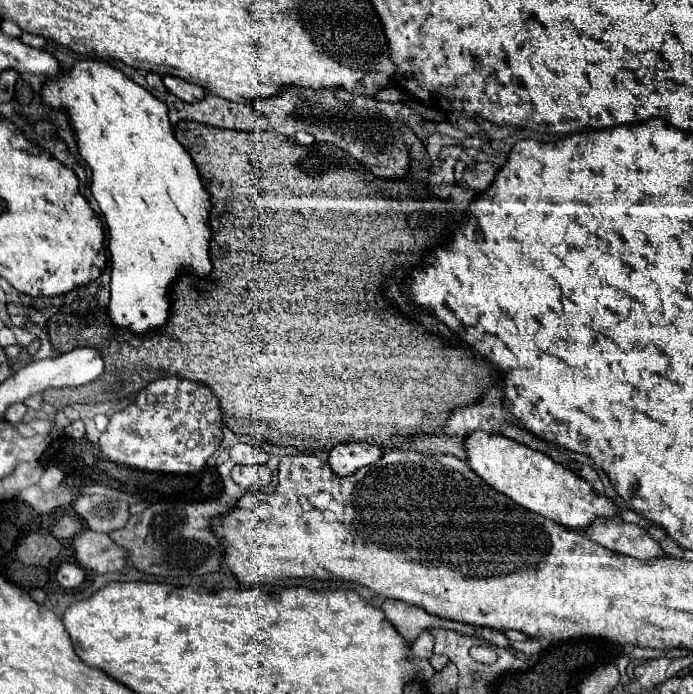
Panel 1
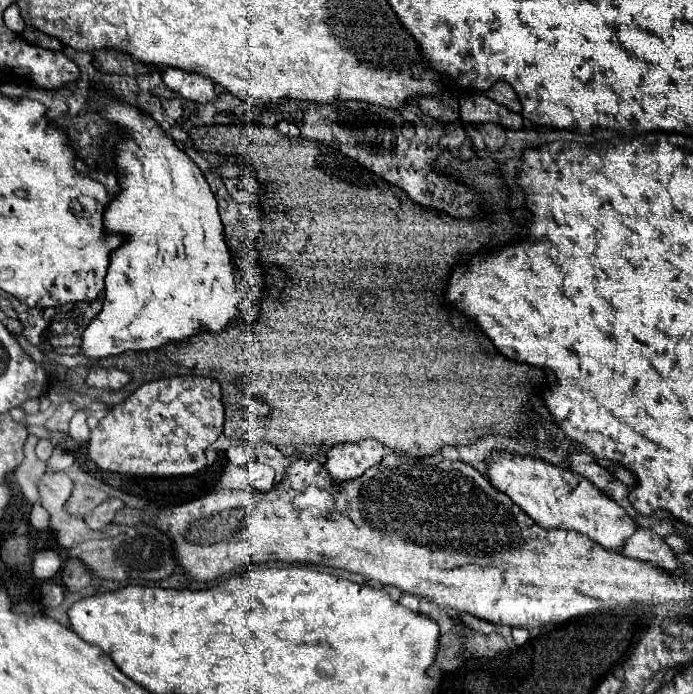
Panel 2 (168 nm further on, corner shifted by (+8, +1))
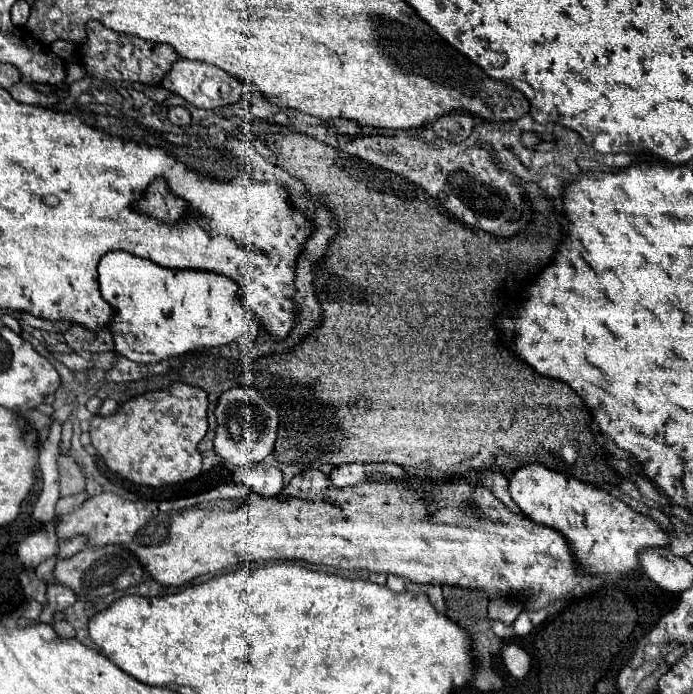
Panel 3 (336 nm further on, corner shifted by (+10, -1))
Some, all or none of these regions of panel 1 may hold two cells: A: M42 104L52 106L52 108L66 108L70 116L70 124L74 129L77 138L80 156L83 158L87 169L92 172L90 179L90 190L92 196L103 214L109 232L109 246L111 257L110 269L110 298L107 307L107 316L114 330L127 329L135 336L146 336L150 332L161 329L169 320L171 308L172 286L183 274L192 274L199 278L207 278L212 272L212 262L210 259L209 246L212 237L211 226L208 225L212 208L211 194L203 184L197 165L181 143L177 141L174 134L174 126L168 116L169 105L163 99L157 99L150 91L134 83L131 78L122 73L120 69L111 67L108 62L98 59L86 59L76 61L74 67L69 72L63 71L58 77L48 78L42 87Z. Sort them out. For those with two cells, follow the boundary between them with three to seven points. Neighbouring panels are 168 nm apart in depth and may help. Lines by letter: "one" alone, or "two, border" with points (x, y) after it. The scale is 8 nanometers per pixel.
A: one

